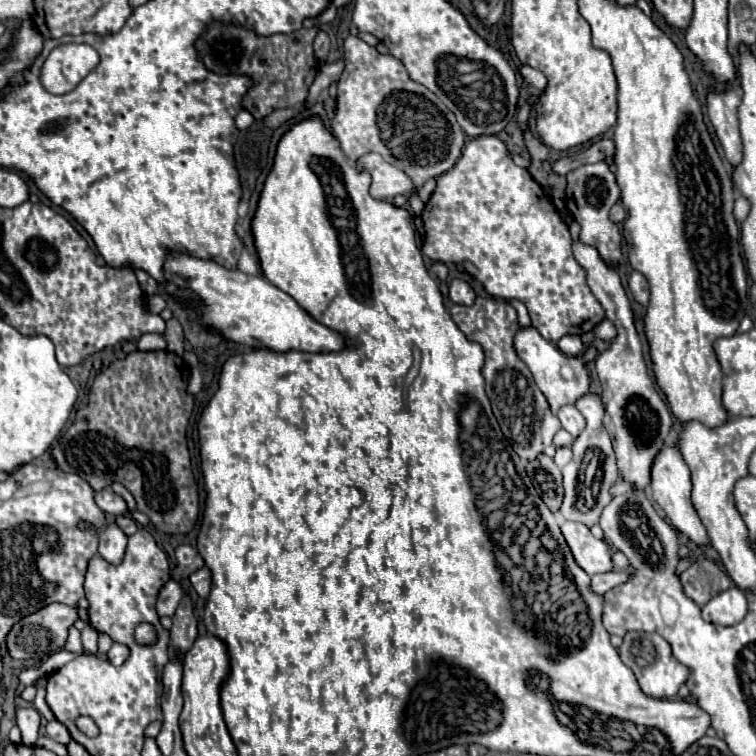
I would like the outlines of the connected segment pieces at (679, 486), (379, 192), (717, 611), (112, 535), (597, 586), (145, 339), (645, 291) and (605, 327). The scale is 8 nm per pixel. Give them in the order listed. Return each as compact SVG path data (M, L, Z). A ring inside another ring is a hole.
M677 442L673 444L667 444L659 450L659 454L655 456L653 460L653 466L651 466L651 496L653 500L665 510L669 522L675 526L677 532L685 534L689 540L693 540L695 544L699 546L705 546L709 540L707 540L707 532L691 504L691 472L683 460L683 454L679 452L679 446Z
M365 154L363 158L357 160L357 164L361 168L367 168L373 176L371 182L373 198L393 198L397 194L411 196L411 192L415 190L413 180L397 166L385 162L381 154Z
M737 586L717 594L703 606L703 618L707 622L721 626L733 626L741 622L745 614L747 614L747 598Z
M115 522L107 524L99 534L99 554L111 564L119 564L125 554L125 548L127 536L123 534L123 530Z
M605 572L605 574L595 574L591 578L591 590L595 594L605 594L607 590L623 584L629 578L627 572Z
M145 334L137 342L139 350L165 350L165 340L161 334Z
M633 272L633 274L629 276L629 288L631 288L631 292L633 292L633 298L635 298L639 304L647 306L647 302L649 302L649 286L647 286L645 276L639 274L639 272Z
M601 320L601 322L597 324L597 328L593 330L593 334L595 334L597 338L601 338L601 340L613 340L613 338L615 338L615 328L611 326L609 320Z

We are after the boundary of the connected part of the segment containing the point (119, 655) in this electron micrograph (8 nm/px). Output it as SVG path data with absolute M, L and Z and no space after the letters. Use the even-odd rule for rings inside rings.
M115 642L115 644L111 646L111 650L107 652L107 656L109 656L109 662L111 662L111 664L121 666L121 664L123 664L123 662L129 658L129 648L127 648L125 644Z

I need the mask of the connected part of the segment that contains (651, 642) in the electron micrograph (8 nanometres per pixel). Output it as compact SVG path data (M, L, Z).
M627 632L625 638L623 638L623 644L619 648L619 656L633 670L633 674L637 676L641 690L647 696L653 696L653 698L671 698L671 696L675 696L679 686L689 676L689 670L673 658L669 644L657 632L651 632L651 634L647 634L647 632Z

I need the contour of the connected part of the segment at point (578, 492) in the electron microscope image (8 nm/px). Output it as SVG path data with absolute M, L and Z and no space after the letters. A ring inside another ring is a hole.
M585 394L583 398L577 400L575 404L579 412L585 416L587 426L583 434L573 444L573 460L563 468L563 488L565 488L565 498L559 508L559 514L565 520L581 522L585 526L593 526L599 522L603 506L611 500L609 488L617 478L617 462L615 462L615 452L611 446L611 438L603 426L603 404L599 396L595 394Z

